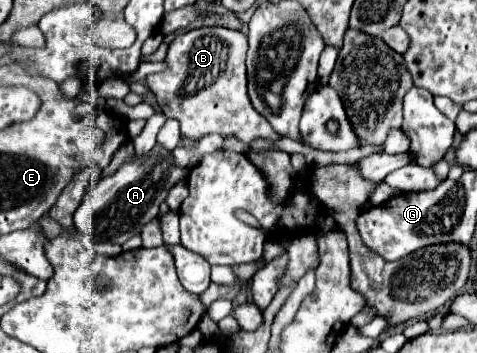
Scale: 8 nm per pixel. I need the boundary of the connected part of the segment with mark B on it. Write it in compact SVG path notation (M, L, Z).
M197 28L179 34L167 50L167 62L169 70L161 74L149 74L145 78L145 84L153 92L159 110L167 118L175 118L181 122L181 136L187 138L203 138L205 134L221 134L221 136L237 136L245 144L253 142L255 138L279 138L269 122L249 104L247 94L247 76L245 76L245 52L247 52L247 38L241 32L227 30L227 28Z

